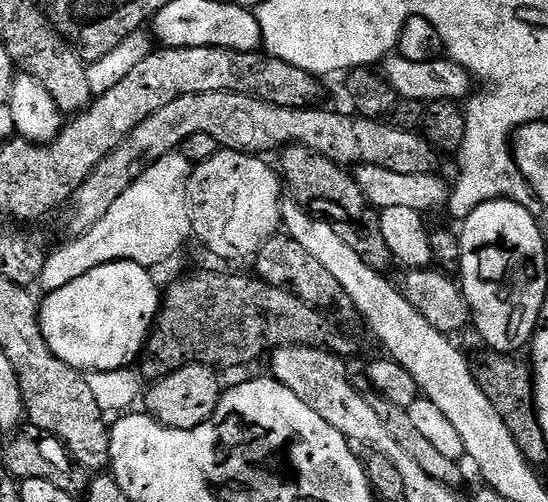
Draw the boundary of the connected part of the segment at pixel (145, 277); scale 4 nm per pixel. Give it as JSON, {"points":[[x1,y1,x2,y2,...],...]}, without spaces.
{"points":[[111,261,94,267,94,271,74,279,74,283,66,283,66,287,47,294,40,305,40,326,50,351,70,367,81,371,112,372,131,366,144,352,144,343,160,312,162,293,159,288,156,290,156,281,148,273,151,272,136,261]]}

